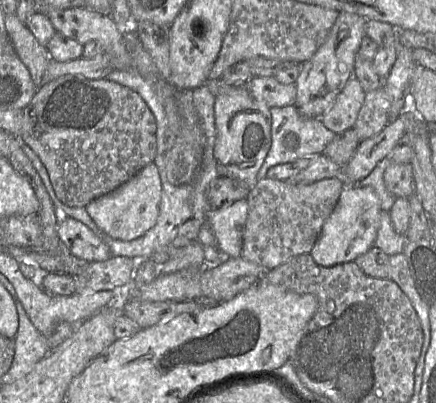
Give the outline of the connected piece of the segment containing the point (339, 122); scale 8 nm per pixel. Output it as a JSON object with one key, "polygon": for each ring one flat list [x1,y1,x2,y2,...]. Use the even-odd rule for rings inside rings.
{"polygon":[[352,76,321,116,324,126,335,134,352,129,364,103,365,94,359,80]]}

